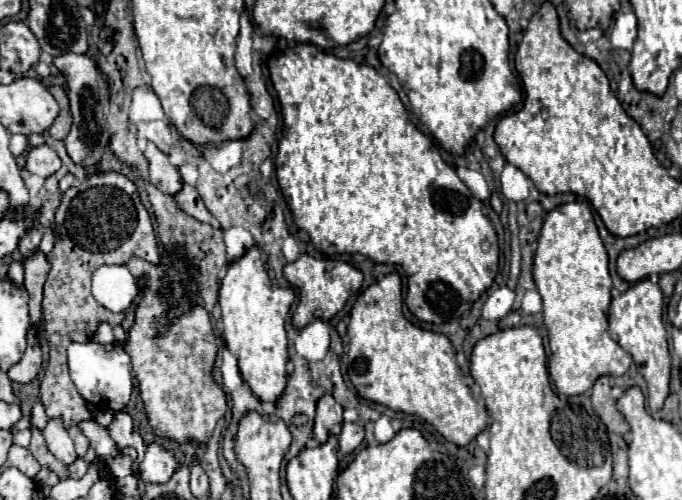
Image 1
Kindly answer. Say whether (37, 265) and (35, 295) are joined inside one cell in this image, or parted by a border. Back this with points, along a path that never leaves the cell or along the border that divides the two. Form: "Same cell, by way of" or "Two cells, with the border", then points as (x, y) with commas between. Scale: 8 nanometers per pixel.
Same cell, by way of (30, 279)

